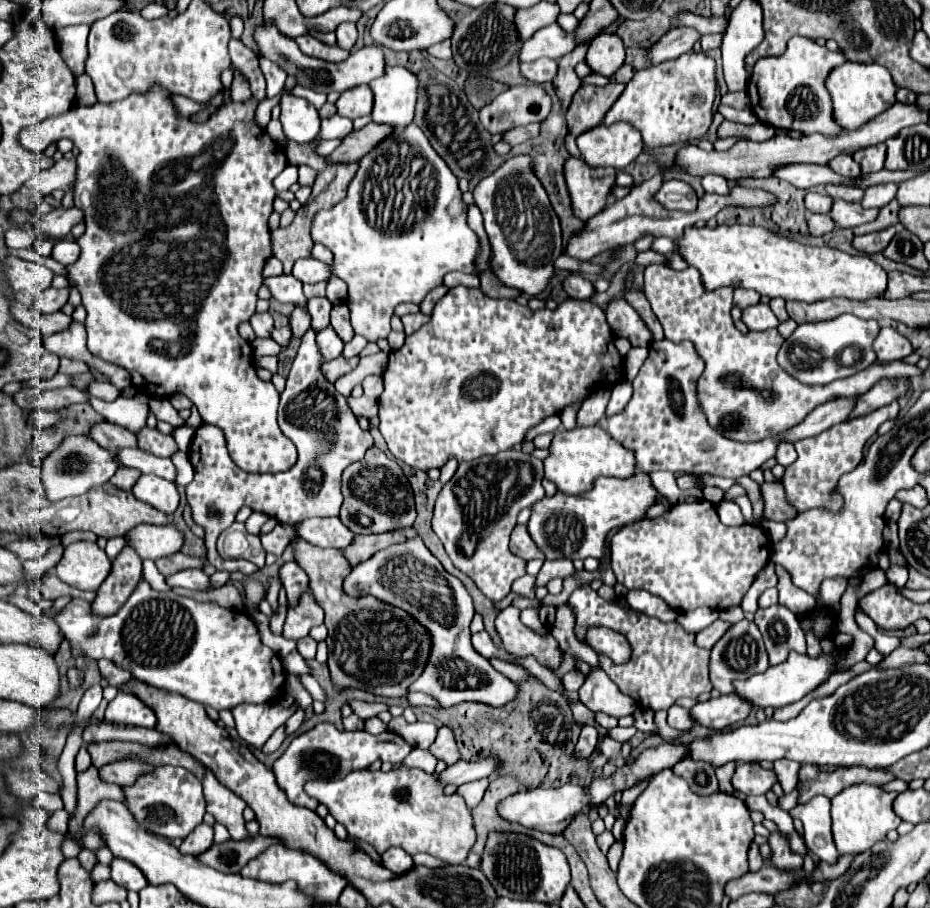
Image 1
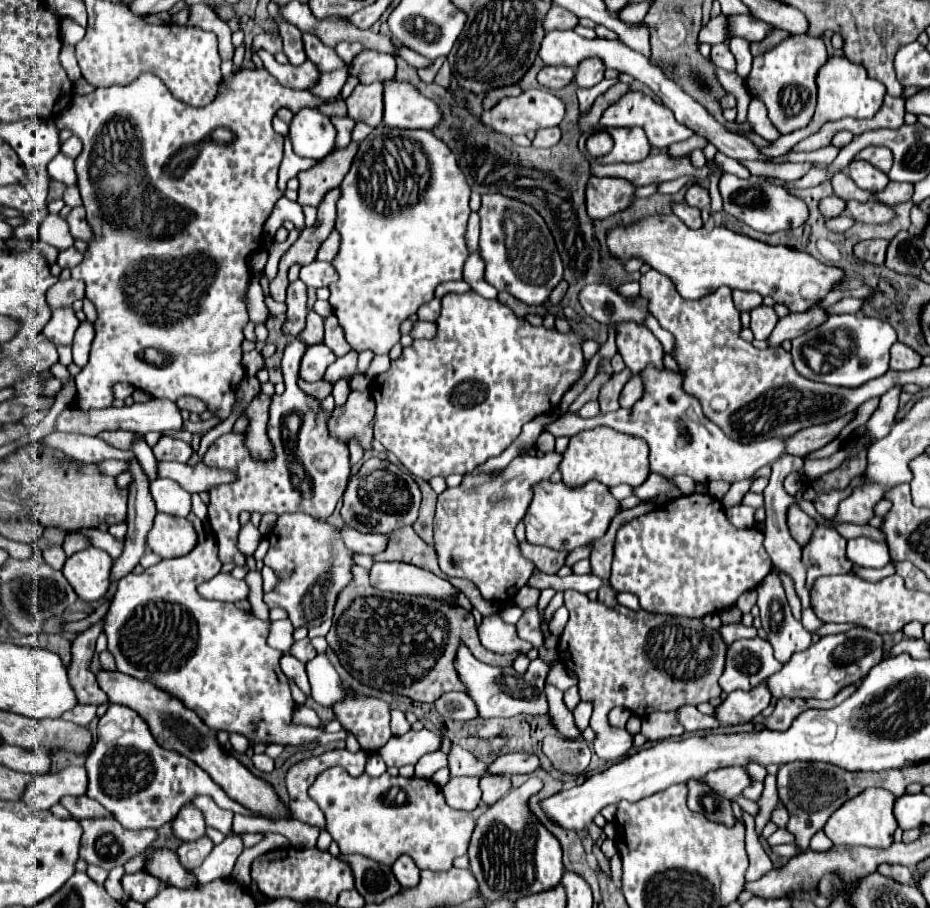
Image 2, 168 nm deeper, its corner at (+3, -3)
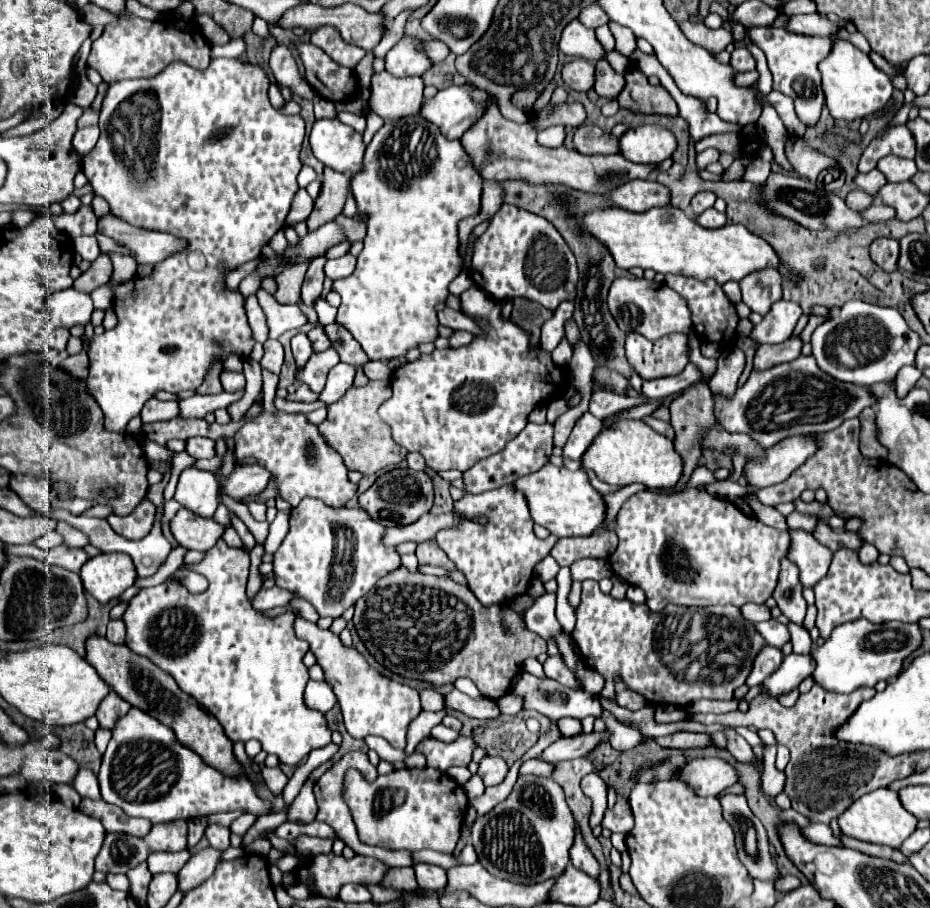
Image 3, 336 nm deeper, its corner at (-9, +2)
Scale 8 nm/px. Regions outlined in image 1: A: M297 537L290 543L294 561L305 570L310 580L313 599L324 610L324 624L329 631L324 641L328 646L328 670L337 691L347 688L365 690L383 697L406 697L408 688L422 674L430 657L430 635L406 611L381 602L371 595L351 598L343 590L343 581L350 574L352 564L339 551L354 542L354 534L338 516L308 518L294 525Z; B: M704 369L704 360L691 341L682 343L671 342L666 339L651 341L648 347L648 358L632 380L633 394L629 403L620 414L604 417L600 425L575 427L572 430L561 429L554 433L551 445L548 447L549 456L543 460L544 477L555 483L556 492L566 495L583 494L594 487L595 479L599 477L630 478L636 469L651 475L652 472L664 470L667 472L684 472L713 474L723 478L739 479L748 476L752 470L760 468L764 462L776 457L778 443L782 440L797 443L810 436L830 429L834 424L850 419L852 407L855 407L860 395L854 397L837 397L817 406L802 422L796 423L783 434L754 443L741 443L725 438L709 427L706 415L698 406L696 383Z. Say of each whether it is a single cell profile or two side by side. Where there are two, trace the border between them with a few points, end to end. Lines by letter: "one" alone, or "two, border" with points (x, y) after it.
A: two, border (297, 537), (305, 539), (313, 545), (323, 548), (332, 547), (338, 550)
B: two, border (599, 425), (633, 453), (636, 468)

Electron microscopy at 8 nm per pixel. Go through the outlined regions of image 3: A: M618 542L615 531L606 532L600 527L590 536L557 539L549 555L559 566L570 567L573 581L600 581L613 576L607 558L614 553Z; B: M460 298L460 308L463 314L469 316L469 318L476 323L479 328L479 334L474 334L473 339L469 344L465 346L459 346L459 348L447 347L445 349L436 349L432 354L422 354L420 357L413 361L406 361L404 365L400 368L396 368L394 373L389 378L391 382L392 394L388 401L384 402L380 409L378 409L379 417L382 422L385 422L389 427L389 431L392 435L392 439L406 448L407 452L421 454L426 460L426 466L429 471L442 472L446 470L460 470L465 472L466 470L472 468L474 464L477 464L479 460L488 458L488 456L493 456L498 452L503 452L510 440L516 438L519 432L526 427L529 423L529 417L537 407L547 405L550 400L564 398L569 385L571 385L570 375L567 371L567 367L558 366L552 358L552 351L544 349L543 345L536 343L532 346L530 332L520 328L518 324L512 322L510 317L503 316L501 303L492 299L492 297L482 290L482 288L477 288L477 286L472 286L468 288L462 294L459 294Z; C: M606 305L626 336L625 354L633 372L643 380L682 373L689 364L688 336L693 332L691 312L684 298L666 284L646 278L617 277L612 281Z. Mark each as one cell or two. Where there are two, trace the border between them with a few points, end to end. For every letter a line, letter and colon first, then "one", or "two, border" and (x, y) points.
A: two, border (606, 559), (584, 557), (576, 559), (569, 566)
B: one
C: two, border (627, 333), (635, 330), (653, 340), (672, 332), (683, 332), (686, 335)

